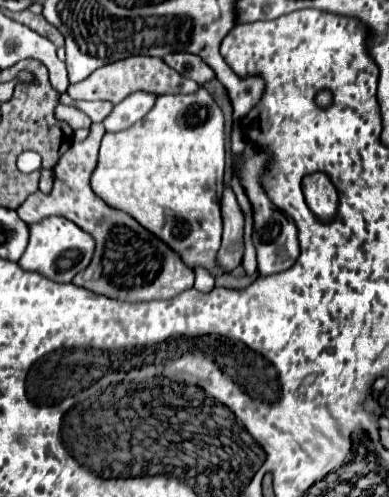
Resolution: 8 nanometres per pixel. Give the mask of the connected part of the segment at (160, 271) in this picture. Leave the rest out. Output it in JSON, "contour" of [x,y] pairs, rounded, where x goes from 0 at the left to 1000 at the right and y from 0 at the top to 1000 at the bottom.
{"contour":[[[239,247],[229,256],[229,276],[208,288],[188,288],[157,312],[141,336],[136,384],[126,392],[111,392],[100,384],[90,392],[75,392],[64,408],[44,421],[49,437],[80,453],[126,433],[157,433],[198,449],[213,465],[224,465],[244,481],[249,497],[239,525],[229,529],[224,541],[198,549],[188,561],[188,569],[203,577],[275,594],[285,602],[311,602],[337,610],[440,602],[465,586],[491,581],[501,565],[501,549],[470,529],[470,521],[440,497],[429,497],[429,489],[398,481],[393,469],[362,457],[337,433],[321,433],[316,425],[280,416],[270,404],[260,404],[260,396],[239,388],[229,360],[249,336],[249,300],[260,276],[265,276],[260,247]]]}

